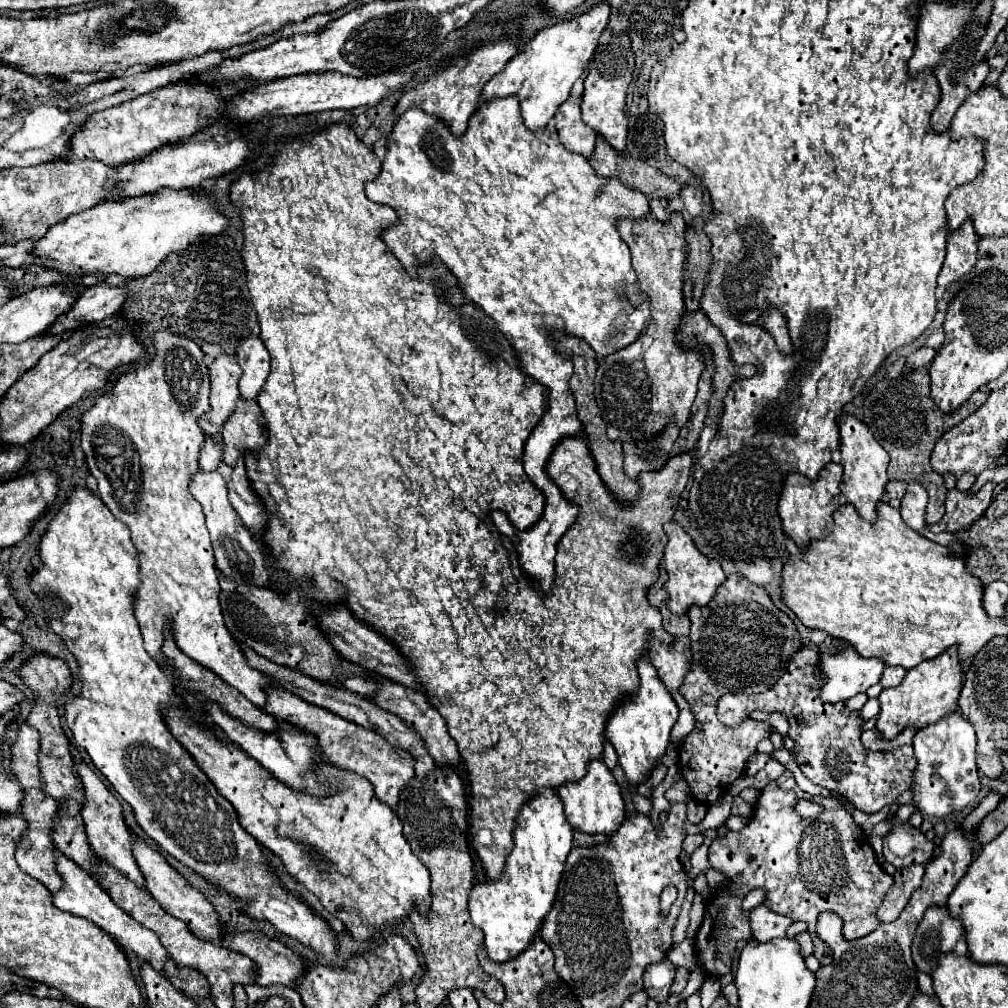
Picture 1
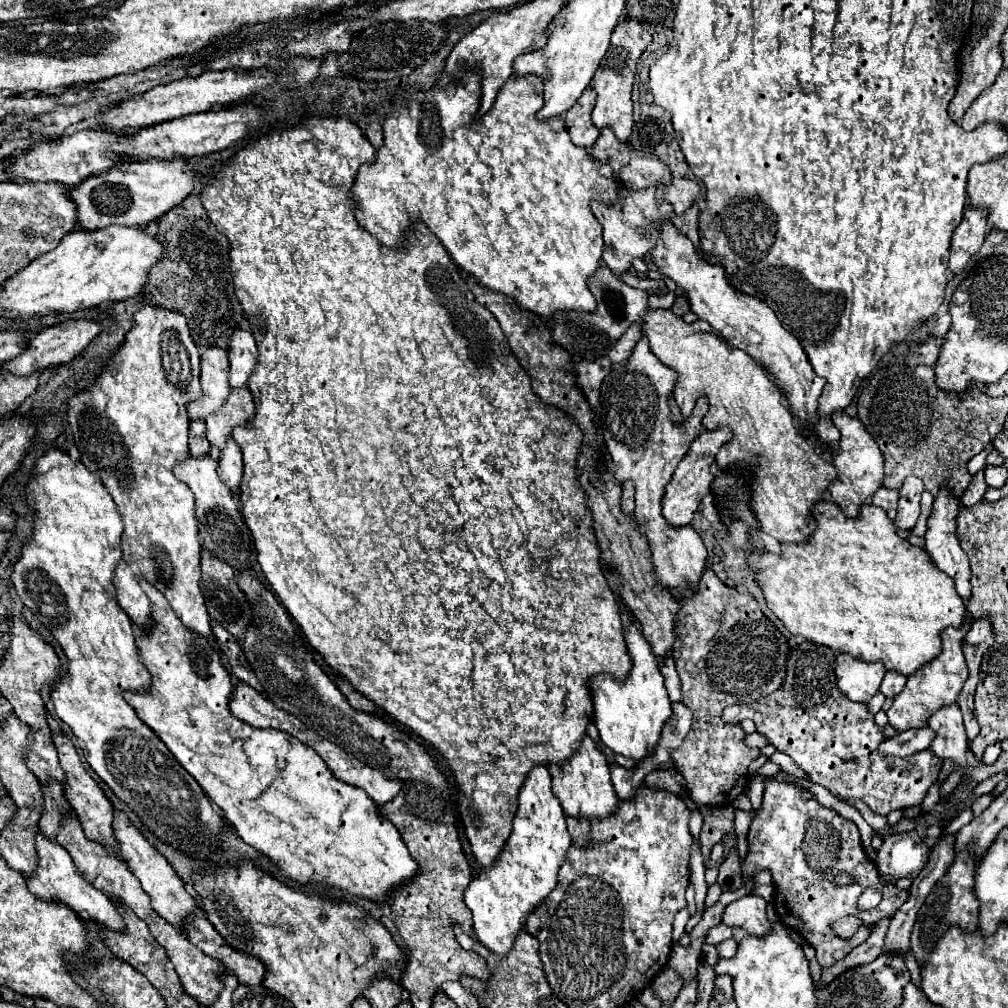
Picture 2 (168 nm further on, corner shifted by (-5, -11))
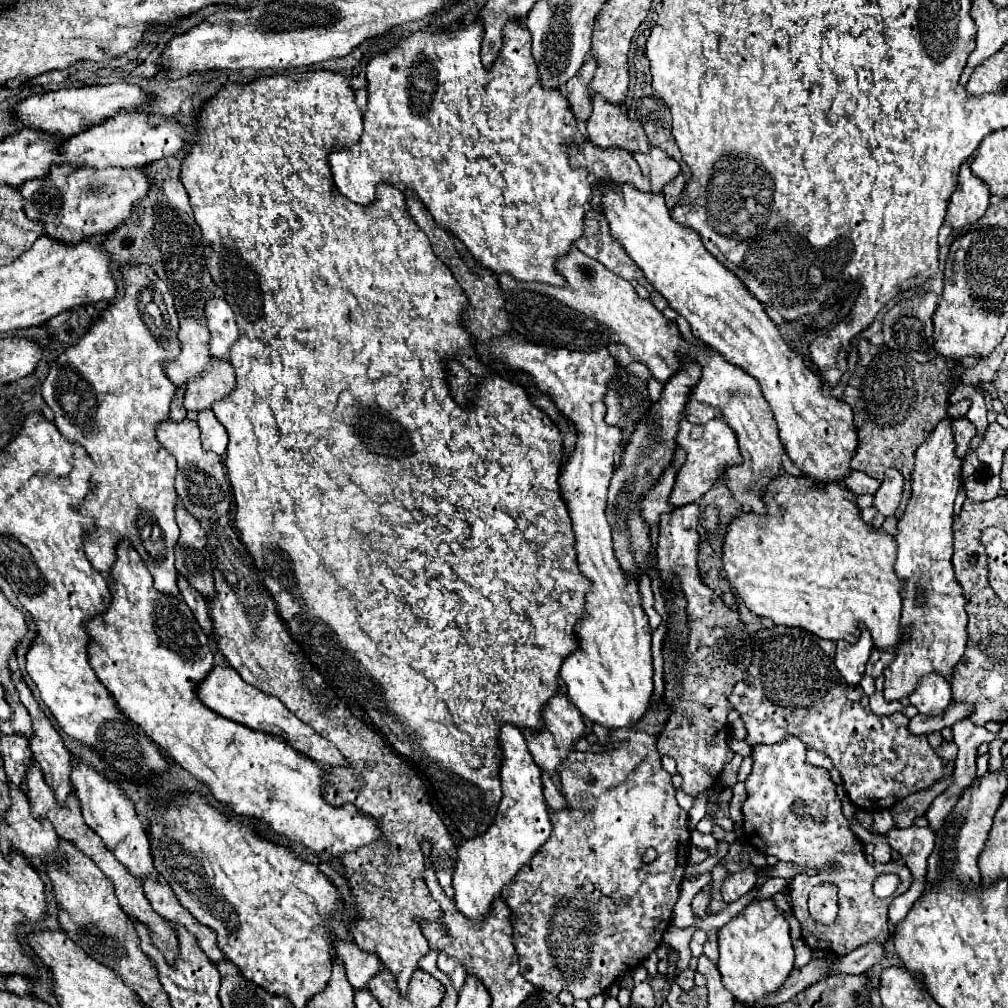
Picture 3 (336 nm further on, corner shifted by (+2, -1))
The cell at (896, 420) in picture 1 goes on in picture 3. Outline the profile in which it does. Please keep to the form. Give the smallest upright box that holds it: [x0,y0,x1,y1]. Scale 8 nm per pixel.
[842,340,976,519]

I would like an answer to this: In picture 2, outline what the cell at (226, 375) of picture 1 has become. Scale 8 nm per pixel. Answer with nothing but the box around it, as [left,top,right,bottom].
[187,346,231,420]

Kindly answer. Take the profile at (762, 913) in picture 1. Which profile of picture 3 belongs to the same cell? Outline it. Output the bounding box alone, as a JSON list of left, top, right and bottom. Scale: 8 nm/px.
[722,868,756,904]

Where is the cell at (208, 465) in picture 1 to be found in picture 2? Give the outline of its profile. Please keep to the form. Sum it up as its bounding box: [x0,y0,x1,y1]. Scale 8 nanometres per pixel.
[189,420,209,456]

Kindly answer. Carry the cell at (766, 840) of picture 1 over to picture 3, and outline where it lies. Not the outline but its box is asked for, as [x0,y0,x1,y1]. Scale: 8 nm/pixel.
[742,738,912,956]

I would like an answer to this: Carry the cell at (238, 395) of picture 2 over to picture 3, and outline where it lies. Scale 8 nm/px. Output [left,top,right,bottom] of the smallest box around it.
[184,360,236,410]

